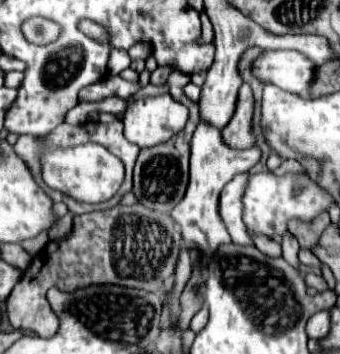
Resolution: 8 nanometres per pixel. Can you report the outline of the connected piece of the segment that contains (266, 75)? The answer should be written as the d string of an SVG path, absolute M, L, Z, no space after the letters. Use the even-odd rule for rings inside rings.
M264 51L252 63L252 75L262 83L272 83L284 91L304 95L312 83L314 65L298 51Z

